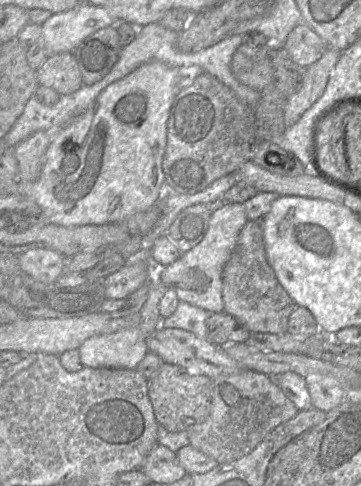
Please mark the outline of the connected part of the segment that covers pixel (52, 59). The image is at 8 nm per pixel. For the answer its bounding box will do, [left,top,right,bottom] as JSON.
[36,52,82,95]

